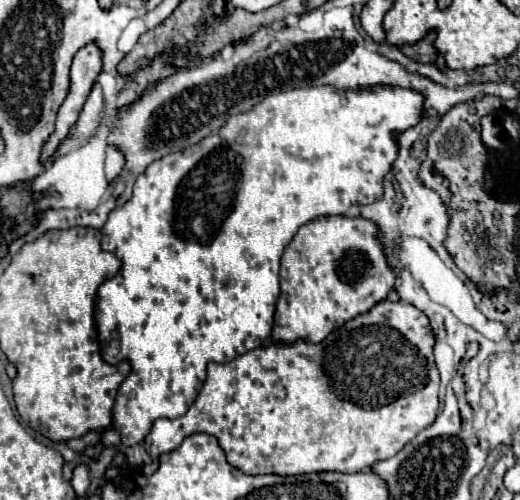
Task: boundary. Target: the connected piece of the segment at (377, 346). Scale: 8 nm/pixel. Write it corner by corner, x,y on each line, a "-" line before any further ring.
379,302
375,304
369,312
355,316
351,322
345,322
339,330
335,330
333,334
327,336
327,340
323,340
321,344
309,344
309,342
295,342
291,346
277,346
277,344
267,344
261,348
255,348
247,354
237,356
235,360
227,362
227,364
215,364
209,362
207,364
207,378
205,384
201,388
201,392
197,394
195,402
189,406
189,410
179,416
179,418
159,418
157,422
153,422
151,432
145,436
145,450
149,452
149,456
153,460
157,460
161,454
175,450
183,438
187,438
189,434
195,432
205,432
205,434
213,434
221,448
227,454
227,460
239,468
245,474
279,474
279,476
293,476
293,474
309,474
309,472
327,472
327,470
335,470
335,472
361,472
367,466
373,466
379,460
391,458
395,456
407,442
411,442
423,428
431,426
437,410
439,410
439,372
435,368
435,360
433,360
433,344
435,344
435,336
431,332
429,326
429,318
417,310
411,304
405,302

